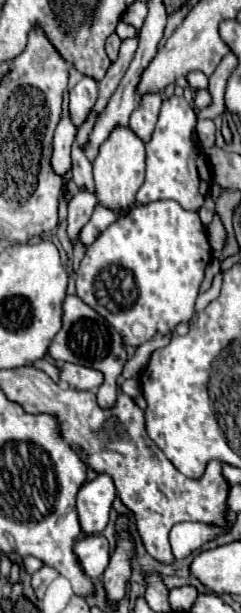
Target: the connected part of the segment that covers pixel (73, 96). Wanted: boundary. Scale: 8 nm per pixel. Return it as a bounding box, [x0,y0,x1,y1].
[70,77,98,127]

